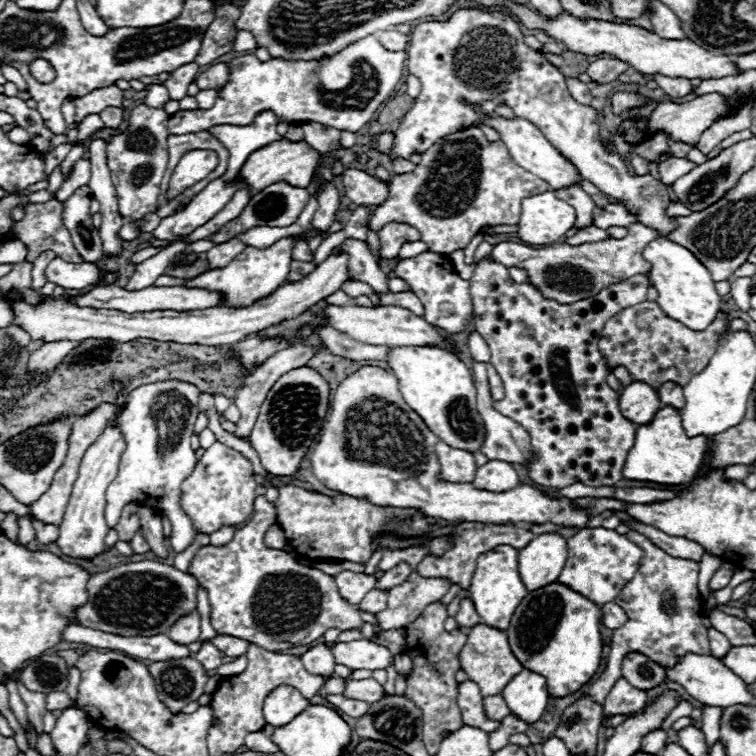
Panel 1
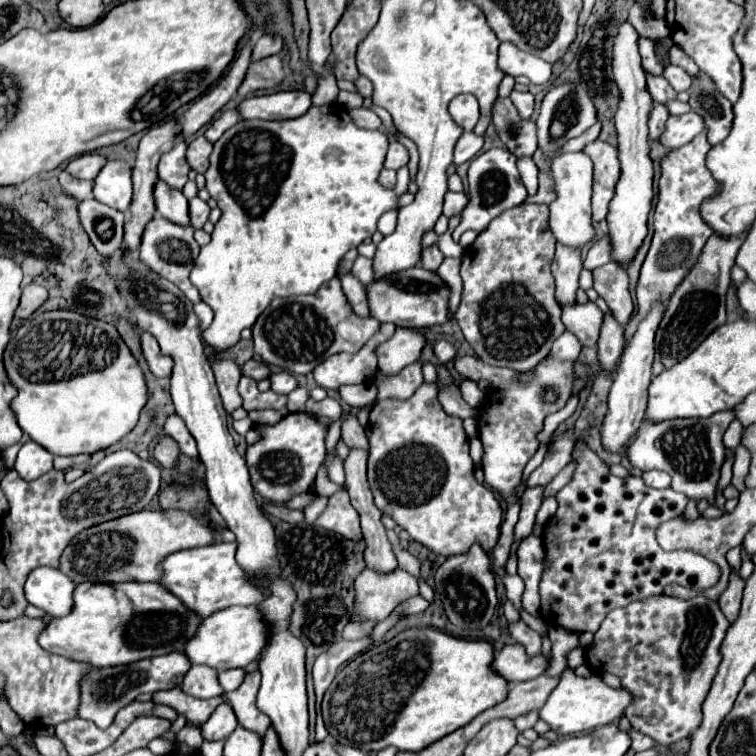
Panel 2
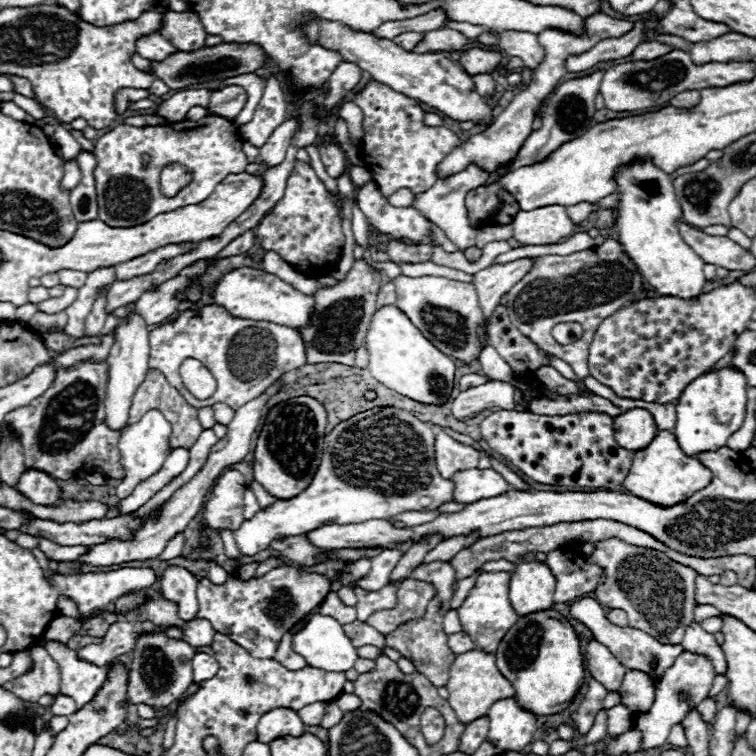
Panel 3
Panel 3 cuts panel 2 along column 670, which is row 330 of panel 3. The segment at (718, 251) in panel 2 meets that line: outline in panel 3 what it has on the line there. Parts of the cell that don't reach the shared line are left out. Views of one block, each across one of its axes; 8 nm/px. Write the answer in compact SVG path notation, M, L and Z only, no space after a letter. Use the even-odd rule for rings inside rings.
M364 260L354 262L354 268L336 286L318 286L314 294L314 314L310 326L298 328L304 340L308 364L338 362L354 366L354 354L362 344L370 318L374 314L376 292L378 292L378 272L370 270Z

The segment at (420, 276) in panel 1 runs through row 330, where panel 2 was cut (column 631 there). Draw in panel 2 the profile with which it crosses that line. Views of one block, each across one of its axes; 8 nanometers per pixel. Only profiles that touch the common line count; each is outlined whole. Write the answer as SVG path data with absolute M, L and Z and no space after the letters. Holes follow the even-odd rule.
M734 410L716 412L708 420L666 420L664 424L642 422L636 440L628 446L628 458L638 470L664 470L672 476L672 490L684 492L692 500L716 502L720 468L724 462L722 434L736 418Z

